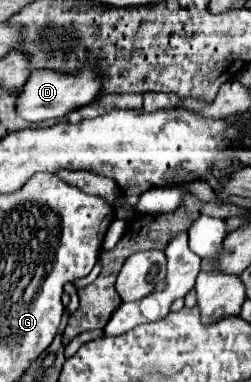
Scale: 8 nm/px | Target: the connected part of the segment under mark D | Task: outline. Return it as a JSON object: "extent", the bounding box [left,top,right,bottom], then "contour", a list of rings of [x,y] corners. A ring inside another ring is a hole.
{"extent":[16,66,102,122],"contour":[[[88,66],[74,74],[60,74],[60,72],[52,72],[52,70],[34,70],[18,94],[16,110],[18,110],[20,118],[24,118],[28,122],[44,122],[44,120],[52,120],[52,118],[62,118],[68,112],[78,110],[80,106],[86,106],[92,100],[96,100],[100,88],[102,88],[100,76]]]}

